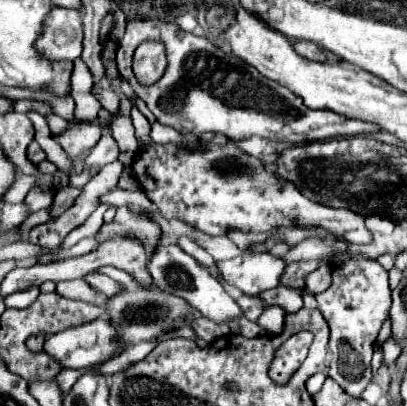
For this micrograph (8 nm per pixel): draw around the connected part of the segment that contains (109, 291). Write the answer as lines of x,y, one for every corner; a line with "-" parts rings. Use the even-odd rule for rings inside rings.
89,273
89,275
85,277
85,281
89,281
91,287
95,287
95,289
101,291
101,293
105,293
107,297
113,297
113,295
119,295
121,291
125,291
117,281
109,279
109,277
105,277
105,275
99,275
99,273

